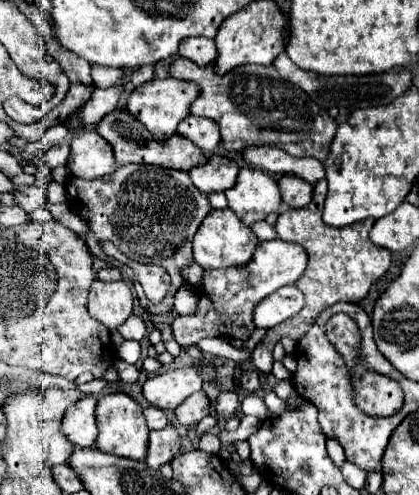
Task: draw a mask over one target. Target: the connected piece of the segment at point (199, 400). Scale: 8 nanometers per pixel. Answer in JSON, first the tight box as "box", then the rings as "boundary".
{"box":[177,391,211,427],"boundary":[[[197,391],[195,395],[189,395],[177,409],[177,421],[185,427],[193,427],[197,425],[203,417],[207,417],[211,413],[211,403],[209,397],[205,395],[205,391]]]}

